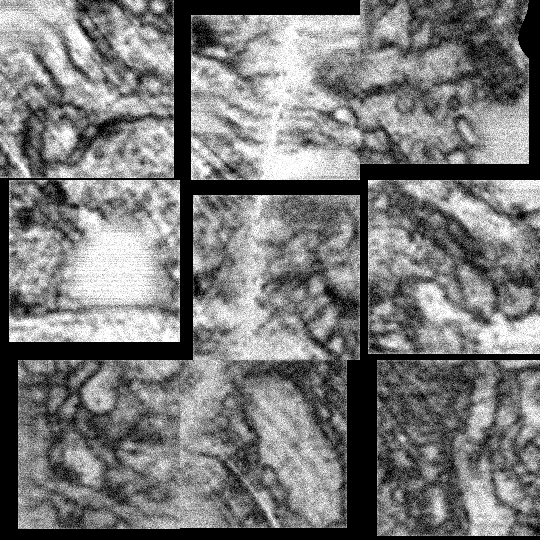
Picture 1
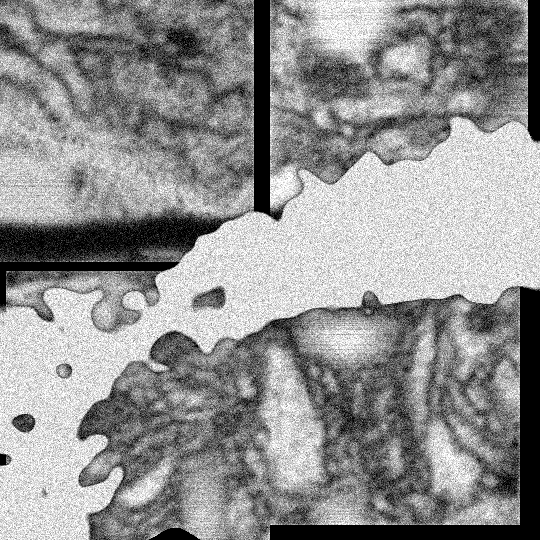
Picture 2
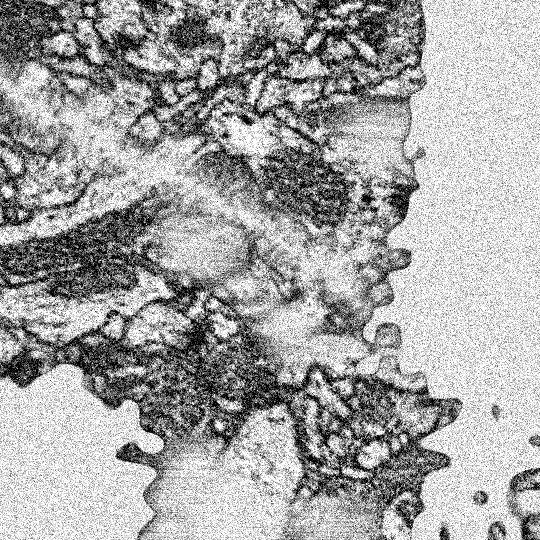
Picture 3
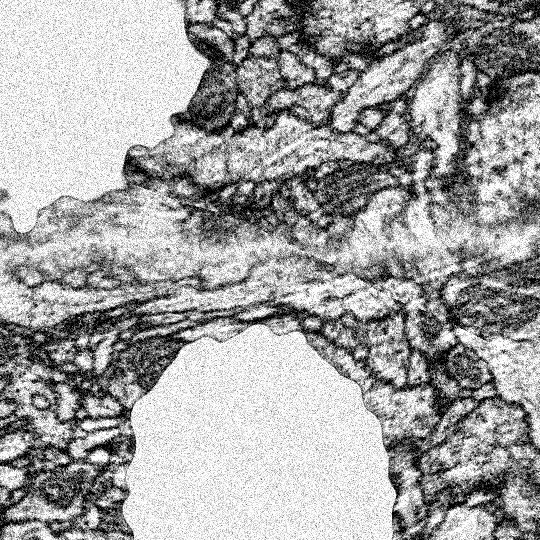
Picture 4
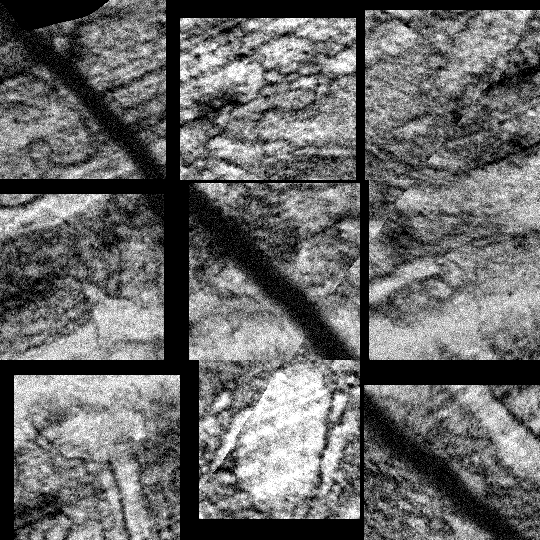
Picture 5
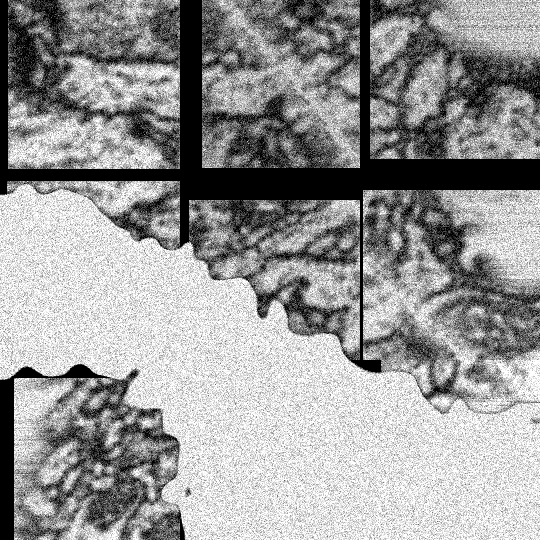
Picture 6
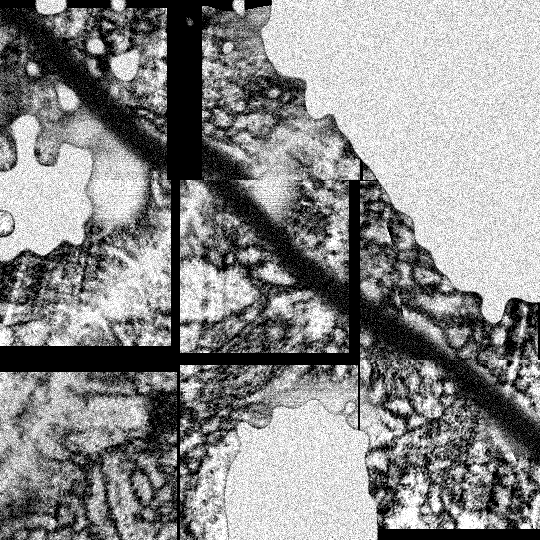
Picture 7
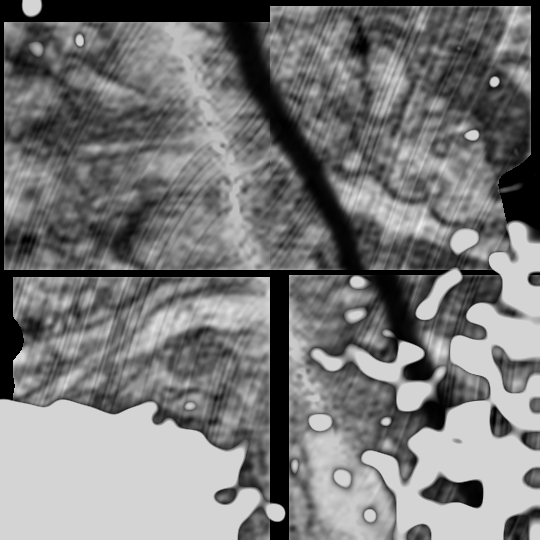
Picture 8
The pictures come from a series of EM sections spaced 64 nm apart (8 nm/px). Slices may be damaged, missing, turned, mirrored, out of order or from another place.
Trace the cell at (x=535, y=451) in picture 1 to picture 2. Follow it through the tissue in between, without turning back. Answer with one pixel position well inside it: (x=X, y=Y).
(x=478, y=399)

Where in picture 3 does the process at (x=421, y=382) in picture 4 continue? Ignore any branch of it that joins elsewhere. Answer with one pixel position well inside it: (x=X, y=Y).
(x=115, y=329)

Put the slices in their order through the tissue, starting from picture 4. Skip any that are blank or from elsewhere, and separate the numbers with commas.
4, 6, 7, 5, 8, 3, 2, 1

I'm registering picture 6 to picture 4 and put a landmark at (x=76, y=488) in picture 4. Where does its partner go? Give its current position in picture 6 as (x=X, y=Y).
(x=117, y=511)

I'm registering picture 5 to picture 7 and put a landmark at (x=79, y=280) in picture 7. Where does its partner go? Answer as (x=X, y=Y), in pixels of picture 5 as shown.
(x=29, y=325)

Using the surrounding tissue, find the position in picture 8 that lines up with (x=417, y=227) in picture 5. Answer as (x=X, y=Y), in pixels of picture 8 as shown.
(x=122, y=225)

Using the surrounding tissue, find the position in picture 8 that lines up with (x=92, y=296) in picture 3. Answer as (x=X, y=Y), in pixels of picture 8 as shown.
(x=439, y=330)

